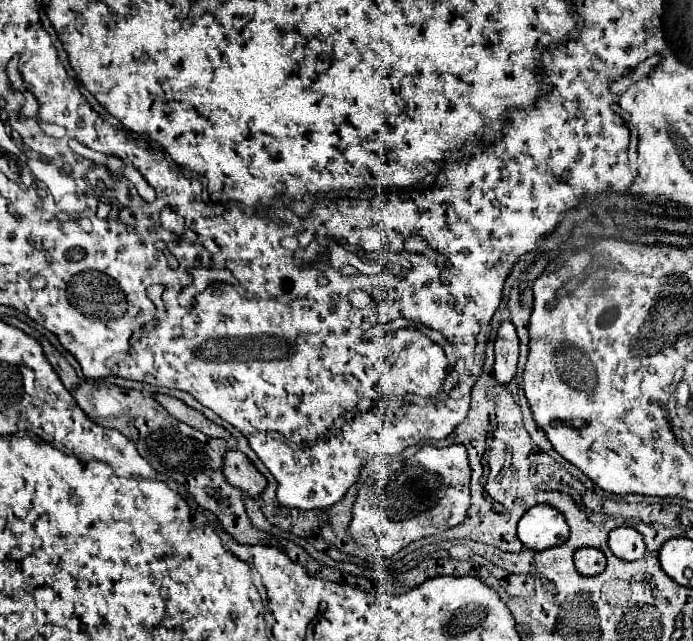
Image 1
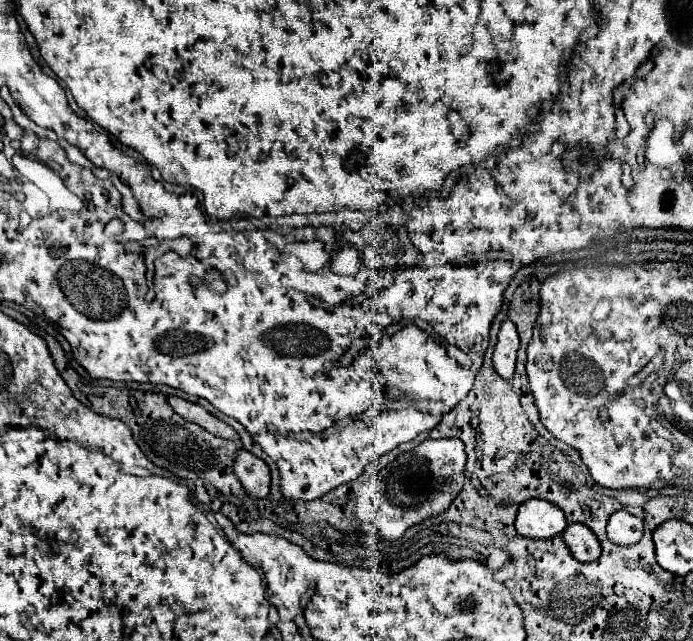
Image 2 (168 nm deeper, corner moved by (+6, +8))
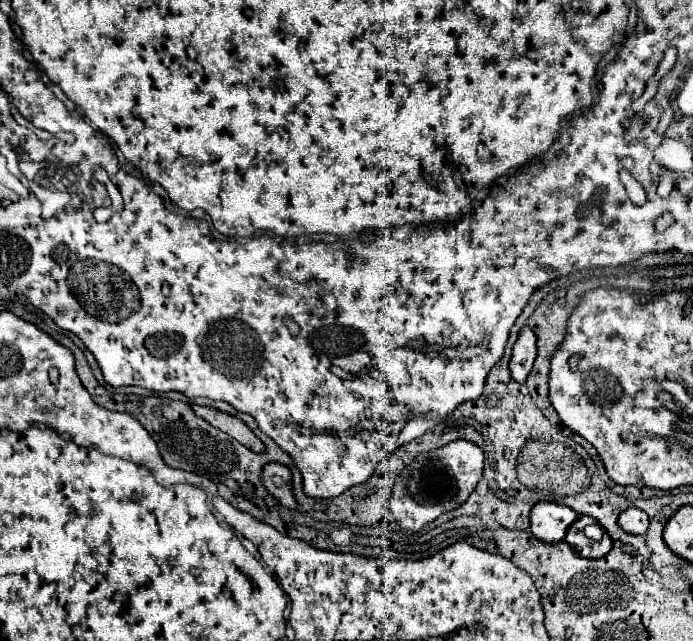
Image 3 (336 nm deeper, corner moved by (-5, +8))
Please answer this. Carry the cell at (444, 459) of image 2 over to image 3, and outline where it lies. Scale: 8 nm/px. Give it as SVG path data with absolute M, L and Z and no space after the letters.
M463 439L417 455L415 461L407 465L403 473L399 473L389 499L389 507L399 525L411 531L421 531L423 525L465 503L483 477L483 459L483 451L475 443Z

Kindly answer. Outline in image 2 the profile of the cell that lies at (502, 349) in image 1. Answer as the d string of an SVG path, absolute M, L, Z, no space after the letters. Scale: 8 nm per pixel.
M510 319L502 321L500 333L498 333L498 343L494 347L494 369L502 379L512 379L514 375L514 363L516 363L516 351L520 347L516 325Z

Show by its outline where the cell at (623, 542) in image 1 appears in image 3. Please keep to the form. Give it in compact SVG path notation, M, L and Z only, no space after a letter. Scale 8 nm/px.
M629 507L627 511L623 511L623 513L619 515L619 525L621 525L627 533L641 535L641 533L647 531L649 519L647 519L647 513L645 513L645 511L635 509L635 507Z

